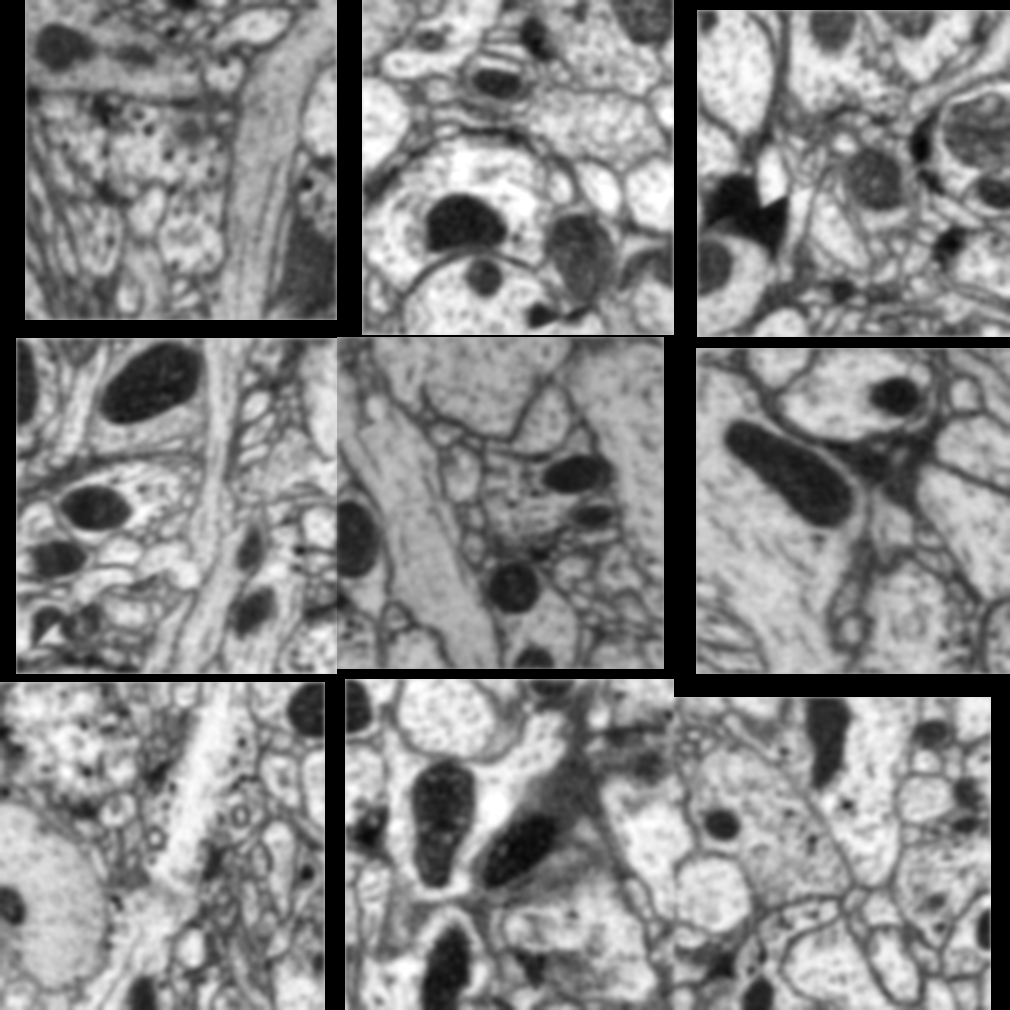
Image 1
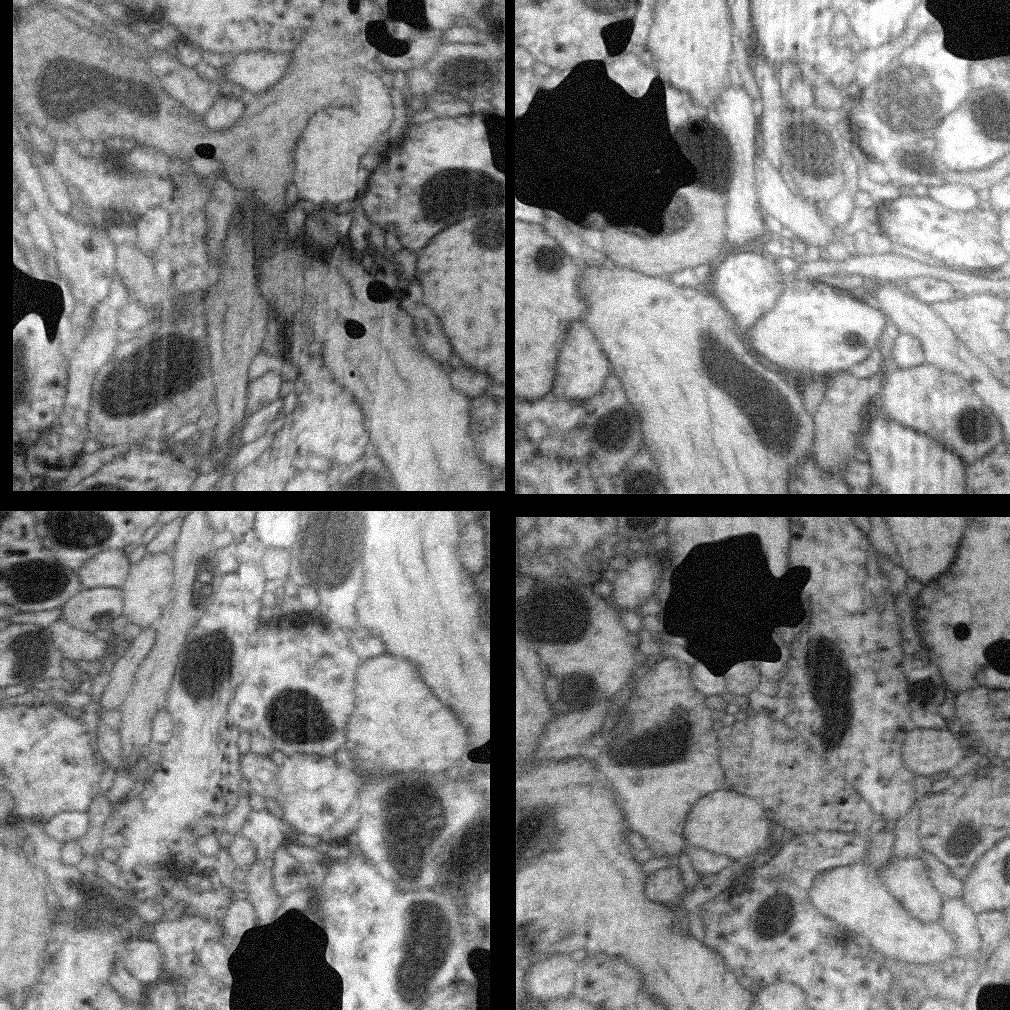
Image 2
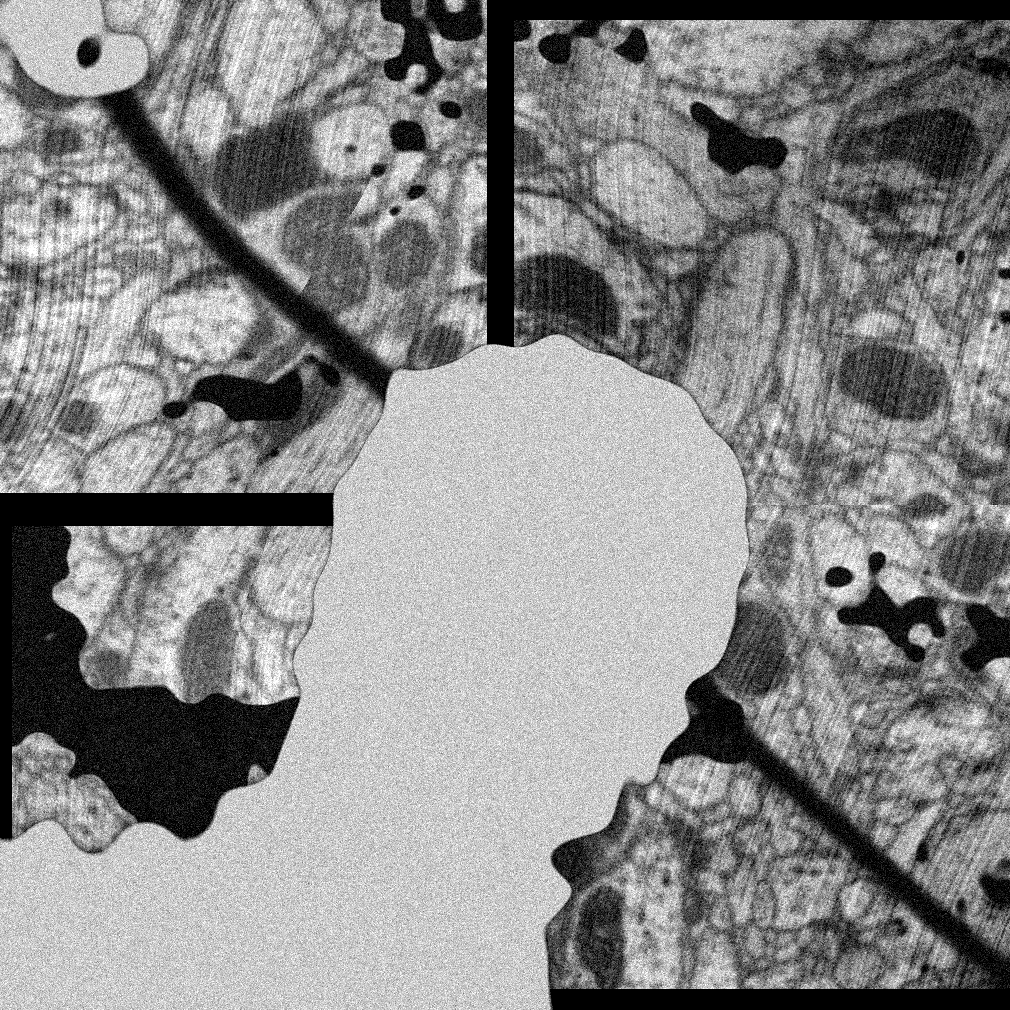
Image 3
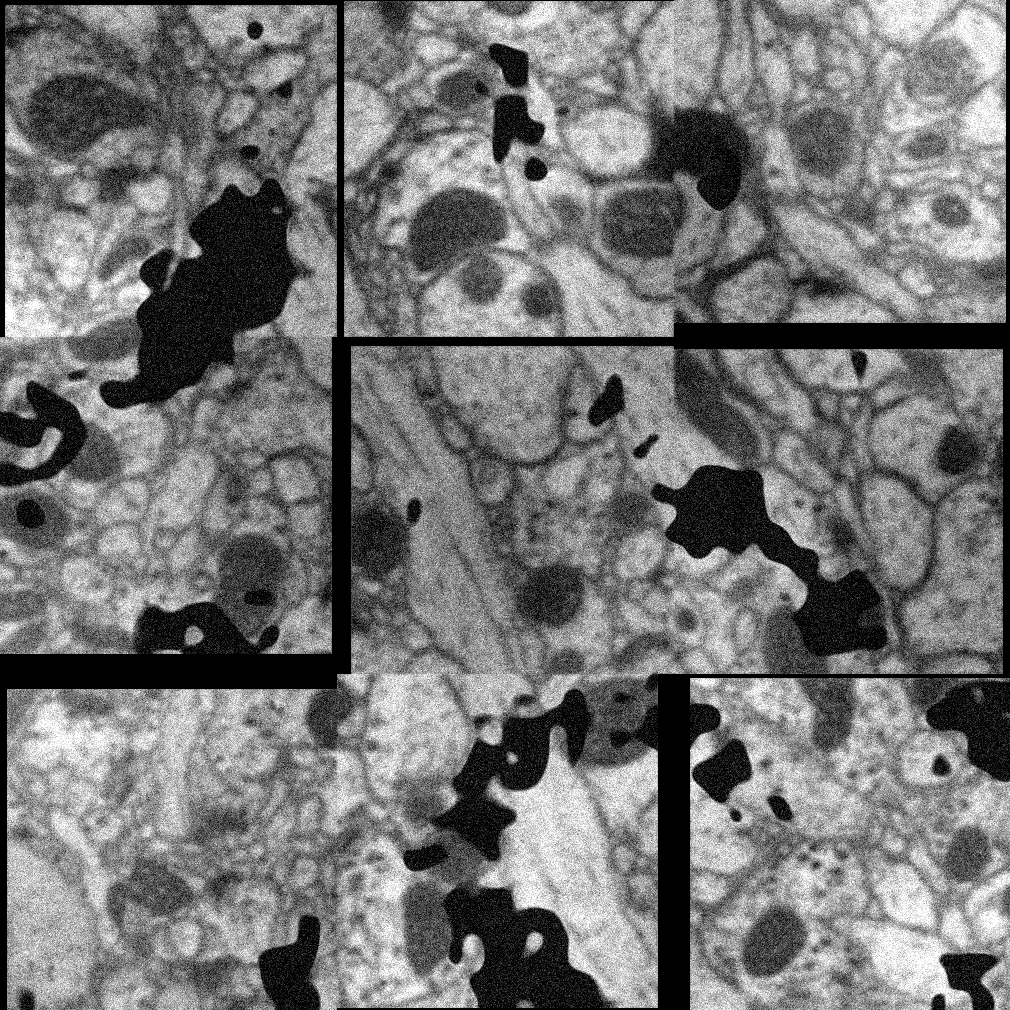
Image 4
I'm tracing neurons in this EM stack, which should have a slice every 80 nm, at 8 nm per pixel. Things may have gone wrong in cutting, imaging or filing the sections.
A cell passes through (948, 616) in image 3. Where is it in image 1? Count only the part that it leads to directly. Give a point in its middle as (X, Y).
(131, 615)

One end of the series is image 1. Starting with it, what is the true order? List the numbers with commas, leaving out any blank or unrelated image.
1, 2, 3, 4

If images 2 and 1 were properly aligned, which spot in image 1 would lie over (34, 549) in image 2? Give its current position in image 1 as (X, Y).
(51, 529)

